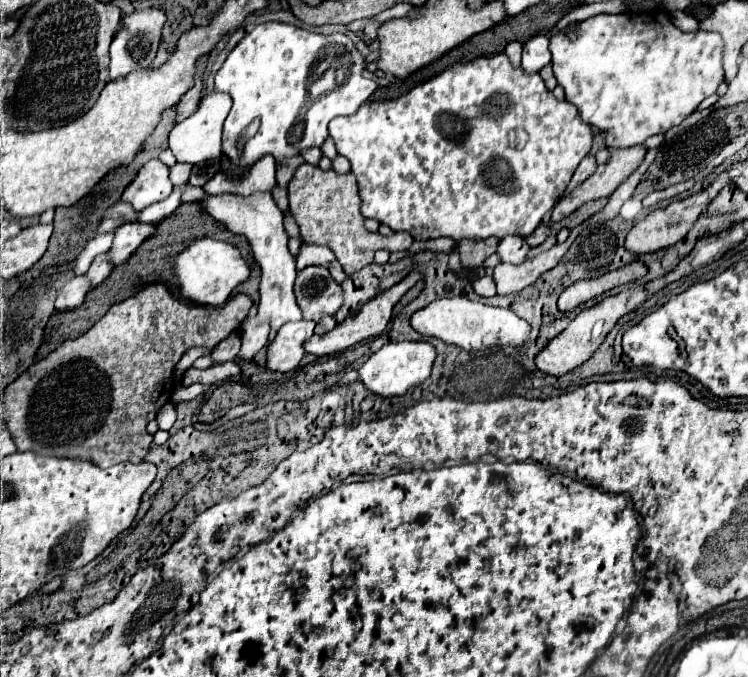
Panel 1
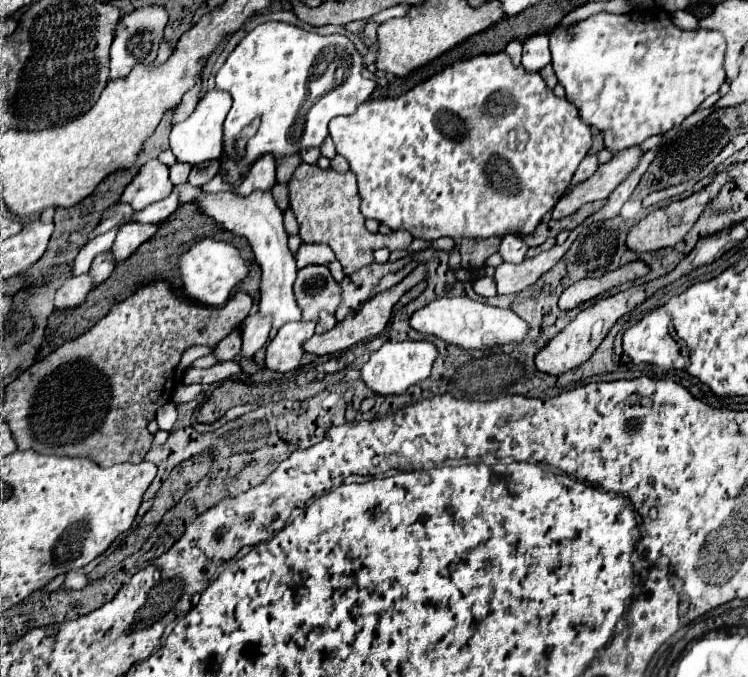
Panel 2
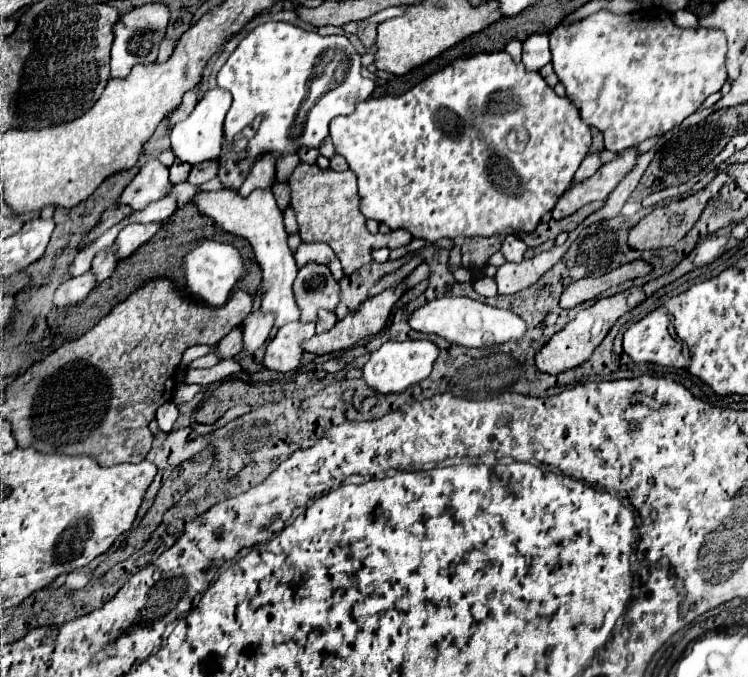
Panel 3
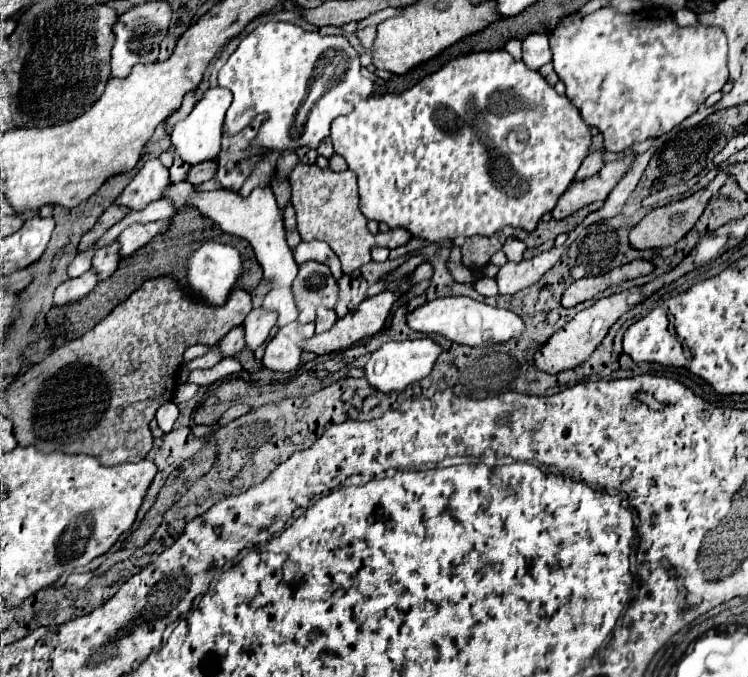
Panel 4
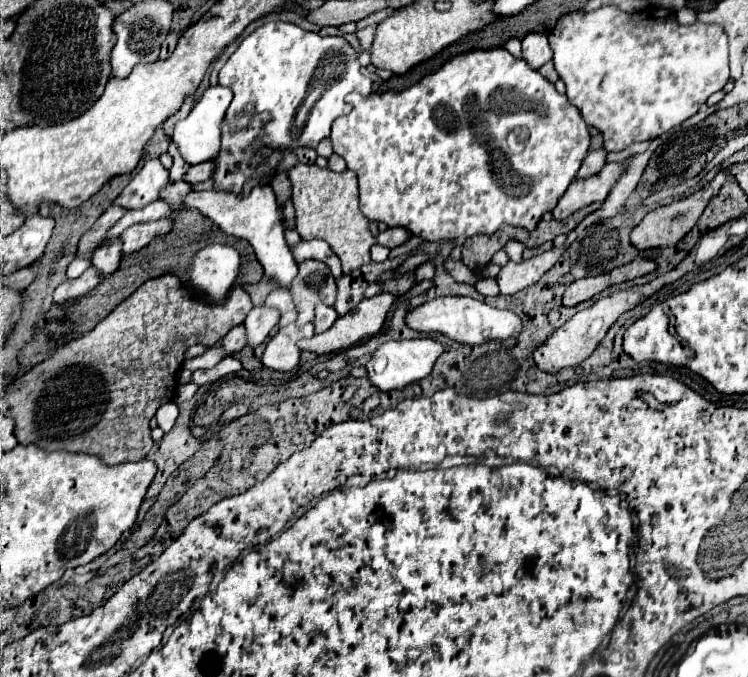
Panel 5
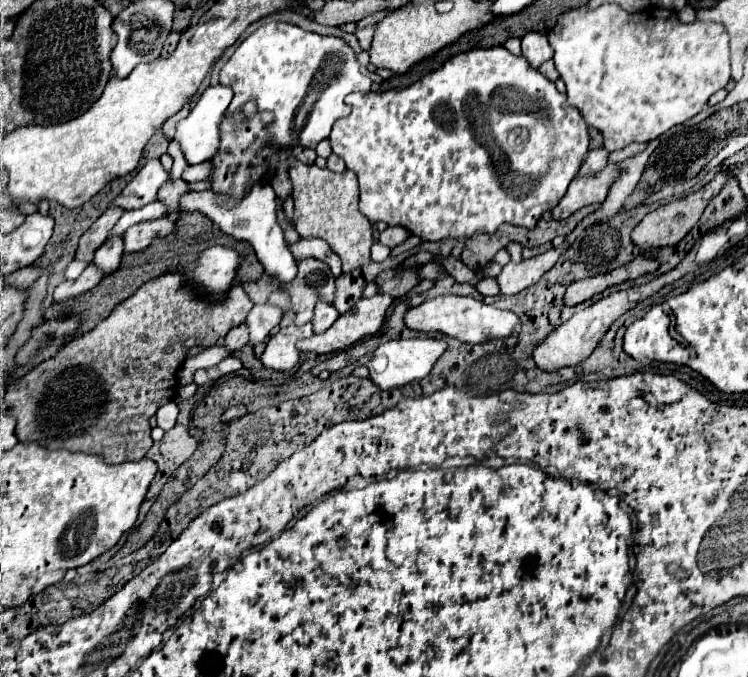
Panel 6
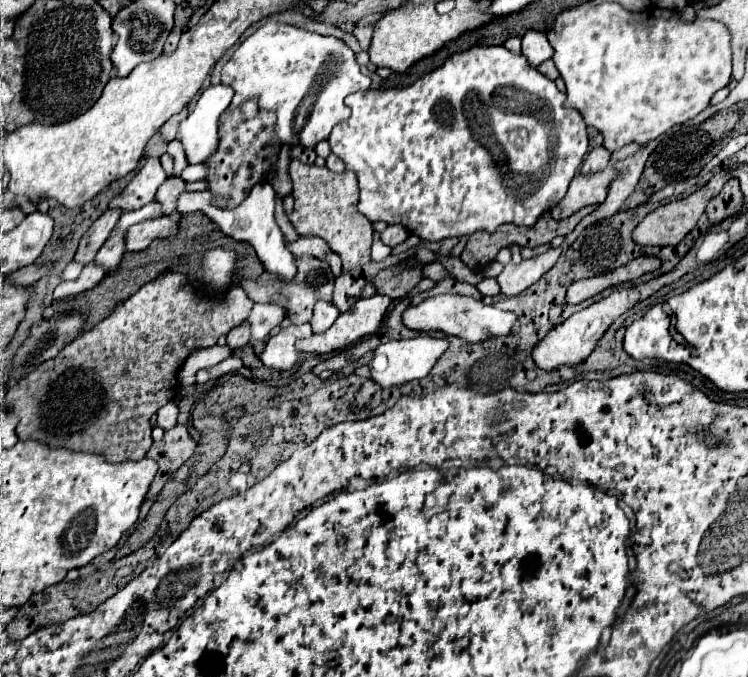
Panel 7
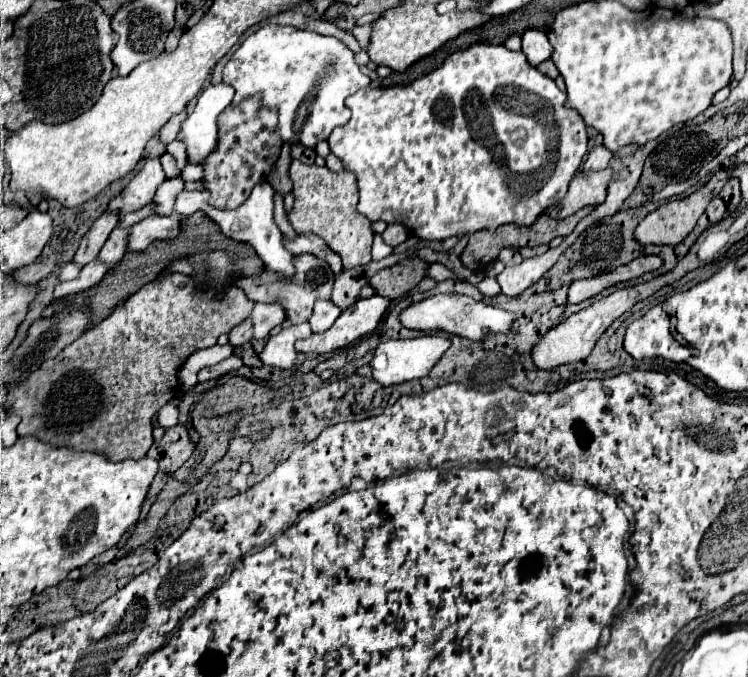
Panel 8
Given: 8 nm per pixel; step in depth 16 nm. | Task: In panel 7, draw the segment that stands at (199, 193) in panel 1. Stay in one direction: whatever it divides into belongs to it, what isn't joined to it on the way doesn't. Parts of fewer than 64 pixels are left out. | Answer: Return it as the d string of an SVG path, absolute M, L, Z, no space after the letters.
M168 178L164 186L160 186L156 200L164 206L164 214L172 214L176 208L176 200L180 192L186 192L186 182L182 178Z

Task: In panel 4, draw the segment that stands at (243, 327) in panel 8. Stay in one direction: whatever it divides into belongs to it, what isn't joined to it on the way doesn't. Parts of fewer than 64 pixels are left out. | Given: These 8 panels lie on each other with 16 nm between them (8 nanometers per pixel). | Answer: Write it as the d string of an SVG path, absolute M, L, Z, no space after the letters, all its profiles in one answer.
M242 326L232 328L232 332L228 332L228 336L224 336L218 344L218 350L222 352L222 358L232 358L242 348L244 348L244 328Z

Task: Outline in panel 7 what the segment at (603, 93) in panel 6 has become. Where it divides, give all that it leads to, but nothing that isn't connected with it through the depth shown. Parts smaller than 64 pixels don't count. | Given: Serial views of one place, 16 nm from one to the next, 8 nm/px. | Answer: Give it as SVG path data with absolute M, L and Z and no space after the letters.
M582 4L578 8L570 8L568 12L562 12L558 14L556 18L556 24L554 28L548 32L548 40L554 48L554 64L562 76L562 80L566 82L566 94L568 94L568 104L572 108L576 108L584 122L588 126L594 126L596 130L602 132L604 136L604 148L608 148L610 152L614 150L620 150L624 148L626 144L632 144L632 142L638 142L638 144L646 144L654 138L658 138L660 134L664 134L666 130L670 130L672 126L676 124L682 124L690 118L694 118L696 114L700 114L714 92L718 92L720 88L724 88L728 82L730 82L730 74L732 74L732 68L730 68L730 34L726 30L724 24L720 22L712 22L712 20L694 20L694 22L682 22L678 12L674 10L662 10L662 8L652 8L652 12L638 12L638 14L632 14L624 8L620 8L618 4L600 4L596 8L592 8L590 4Z

